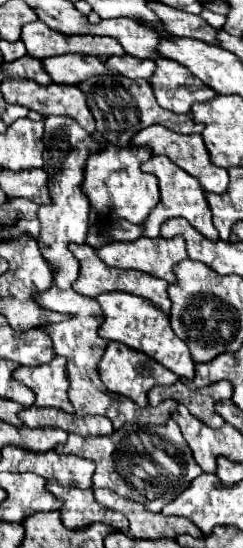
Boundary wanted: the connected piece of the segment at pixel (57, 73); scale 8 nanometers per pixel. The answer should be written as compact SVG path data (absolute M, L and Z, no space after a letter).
M77 53L47 57L47 59L43 59L43 69L59 85L77 85L79 81L85 81L87 77L91 77L91 74L101 75L107 69L115 71L98 57Z

